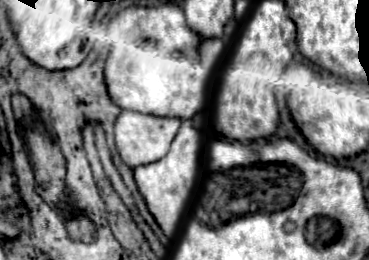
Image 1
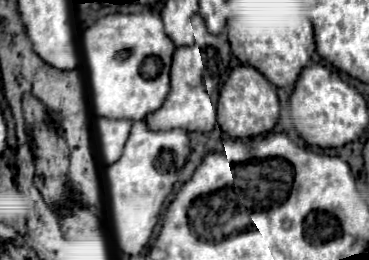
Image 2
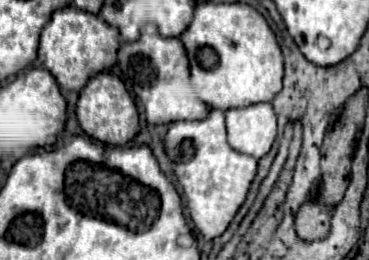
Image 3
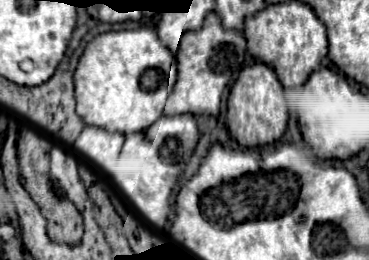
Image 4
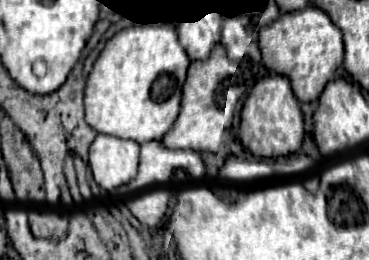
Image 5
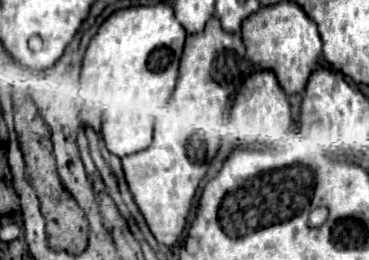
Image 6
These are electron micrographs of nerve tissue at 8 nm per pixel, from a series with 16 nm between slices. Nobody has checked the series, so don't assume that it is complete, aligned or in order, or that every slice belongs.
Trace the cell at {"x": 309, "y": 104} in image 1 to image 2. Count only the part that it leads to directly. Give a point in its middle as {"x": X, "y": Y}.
{"x": 329, "y": 114}

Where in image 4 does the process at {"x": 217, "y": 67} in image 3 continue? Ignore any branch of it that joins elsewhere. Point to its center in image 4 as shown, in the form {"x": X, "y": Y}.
{"x": 123, "y": 85}

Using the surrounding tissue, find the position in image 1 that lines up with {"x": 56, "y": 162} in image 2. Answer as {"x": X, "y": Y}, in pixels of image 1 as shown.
{"x": 54, "y": 170}

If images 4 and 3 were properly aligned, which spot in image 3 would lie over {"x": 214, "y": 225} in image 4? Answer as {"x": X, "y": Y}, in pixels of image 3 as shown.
{"x": 146, "y": 229}

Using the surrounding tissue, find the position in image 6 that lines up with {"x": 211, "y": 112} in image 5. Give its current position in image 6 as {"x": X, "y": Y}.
{"x": 208, "y": 87}

